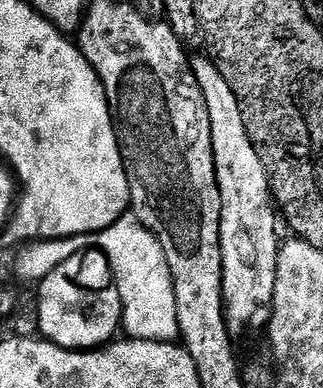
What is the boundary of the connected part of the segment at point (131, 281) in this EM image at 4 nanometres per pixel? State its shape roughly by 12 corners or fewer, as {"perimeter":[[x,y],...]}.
{"perimeter":[[136,215],[96,233],[121,295],[121,328],[176,341],[165,250]]}

